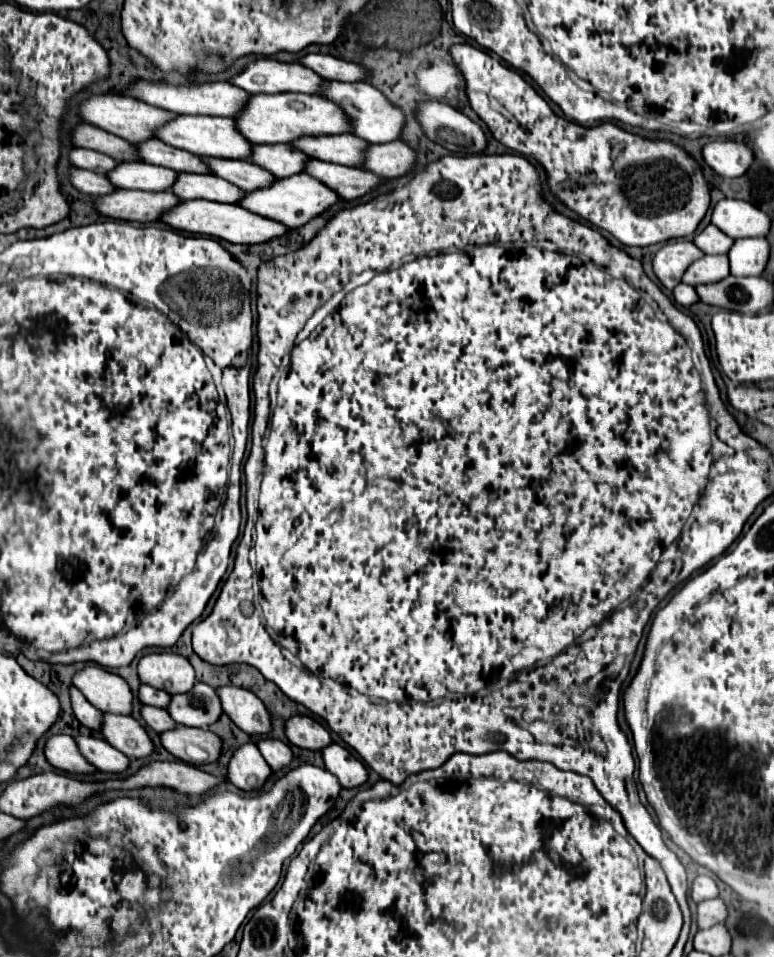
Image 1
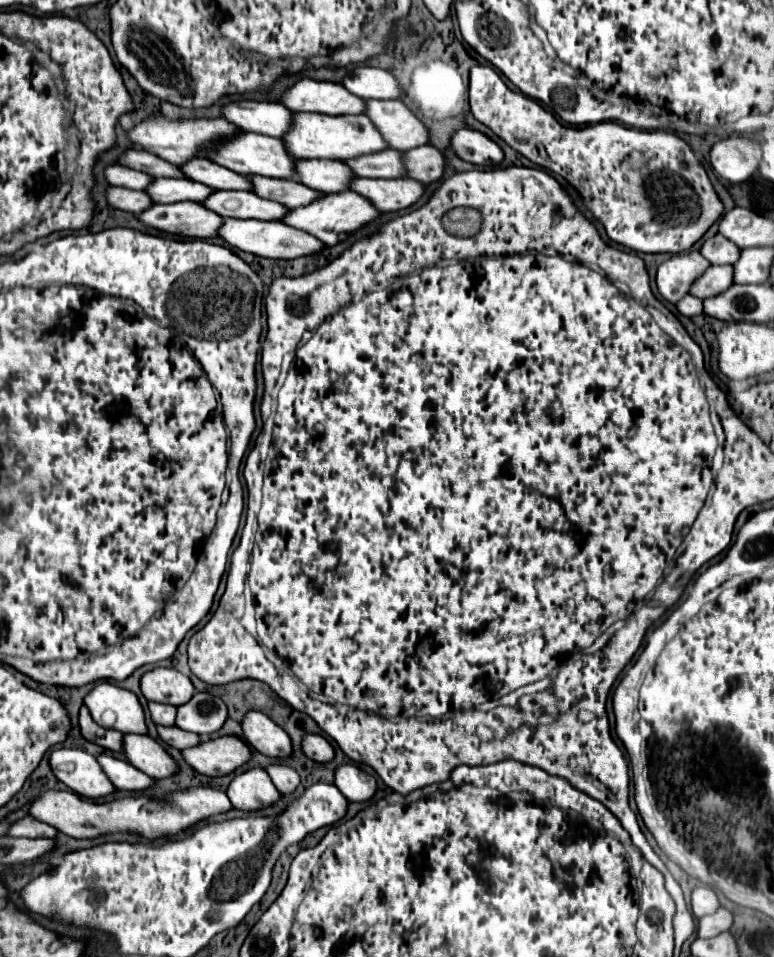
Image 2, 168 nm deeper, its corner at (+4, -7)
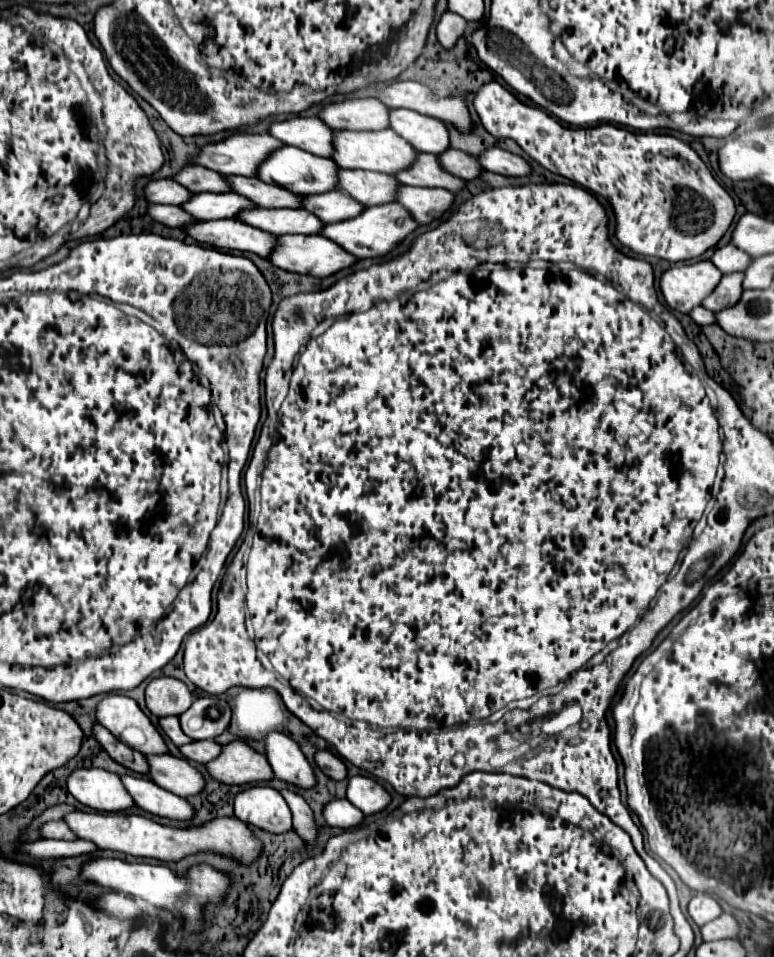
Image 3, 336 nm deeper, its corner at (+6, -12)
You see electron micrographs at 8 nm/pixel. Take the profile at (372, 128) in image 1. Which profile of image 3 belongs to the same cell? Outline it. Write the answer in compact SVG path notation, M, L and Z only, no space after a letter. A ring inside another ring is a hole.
M390 110L390 128L418 152L438 154L450 146L446 124L414 110Z

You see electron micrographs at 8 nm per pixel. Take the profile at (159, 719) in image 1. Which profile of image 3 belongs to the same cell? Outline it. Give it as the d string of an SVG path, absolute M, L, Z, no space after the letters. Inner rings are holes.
M198 740L198 742L190 742L180 746L180 752L184 758L206 764L210 760L214 760L218 756L218 750L222 750L220 744L216 744L214 740Z

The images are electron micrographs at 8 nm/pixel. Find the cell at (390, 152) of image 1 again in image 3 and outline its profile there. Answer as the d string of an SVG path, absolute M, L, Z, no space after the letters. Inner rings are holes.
M448 148L446 152L438 154L438 162L440 166L452 174L452 176L458 176L462 180L472 180L480 174L480 164L476 162L474 156L468 156L466 152L462 150L454 150L454 148Z

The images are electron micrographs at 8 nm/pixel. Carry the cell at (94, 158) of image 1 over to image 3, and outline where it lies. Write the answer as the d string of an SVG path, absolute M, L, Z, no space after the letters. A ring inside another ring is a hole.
M150 180L144 186L144 196L148 202L152 204L182 204L182 200L186 200L186 196L190 196L190 192L178 184L174 184L172 180Z

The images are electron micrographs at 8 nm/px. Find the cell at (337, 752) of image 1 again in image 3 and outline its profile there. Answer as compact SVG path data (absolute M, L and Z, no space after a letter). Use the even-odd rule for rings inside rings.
M352 776L348 778L346 798L364 814L374 814L390 804L390 794L372 778Z

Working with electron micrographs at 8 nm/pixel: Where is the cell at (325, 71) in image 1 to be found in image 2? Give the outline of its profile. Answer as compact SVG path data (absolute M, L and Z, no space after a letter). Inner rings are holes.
M358 67L344 79L344 87L362 99L400 99L402 85L390 71Z

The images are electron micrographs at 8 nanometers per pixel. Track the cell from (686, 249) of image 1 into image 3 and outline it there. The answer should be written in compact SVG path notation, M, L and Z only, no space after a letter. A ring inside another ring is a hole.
M708 260L688 262L662 274L660 292L672 310L688 314L690 308L702 304L704 296L716 288L720 278L722 272L718 272L718 268L714 268Z

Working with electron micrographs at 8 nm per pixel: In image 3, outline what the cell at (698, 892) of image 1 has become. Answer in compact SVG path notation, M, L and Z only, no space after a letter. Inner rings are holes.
M698 890L691 892L694 894L691 895L690 904L688 904L688 914L698 926L708 924L722 914L720 904L710 894L704 894L704 892L698 892Z

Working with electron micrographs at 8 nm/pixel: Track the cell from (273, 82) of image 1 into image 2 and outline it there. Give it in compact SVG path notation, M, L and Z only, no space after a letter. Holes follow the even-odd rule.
M300 79L282 97L290 111L308 111L322 115L360 115L364 113L364 99L352 95L340 83Z

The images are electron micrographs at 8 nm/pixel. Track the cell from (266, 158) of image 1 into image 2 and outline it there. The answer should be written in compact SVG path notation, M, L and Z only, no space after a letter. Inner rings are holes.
M300 159L296 161L296 179L318 191L348 191L348 179L356 179L342 161Z

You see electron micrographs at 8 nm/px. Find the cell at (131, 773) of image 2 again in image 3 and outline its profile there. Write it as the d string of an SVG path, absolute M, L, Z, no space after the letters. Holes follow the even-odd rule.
M124 774L120 776L120 780L128 790L128 794L132 796L134 804L150 814L170 820L188 820L194 816L194 808L184 798L156 786L146 776Z

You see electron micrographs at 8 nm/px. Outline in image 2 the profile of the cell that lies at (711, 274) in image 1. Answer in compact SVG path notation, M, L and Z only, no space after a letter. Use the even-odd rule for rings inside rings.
M712 265L690 289L690 295L698 299L710 299L712 295L720 295L734 283L732 265Z

